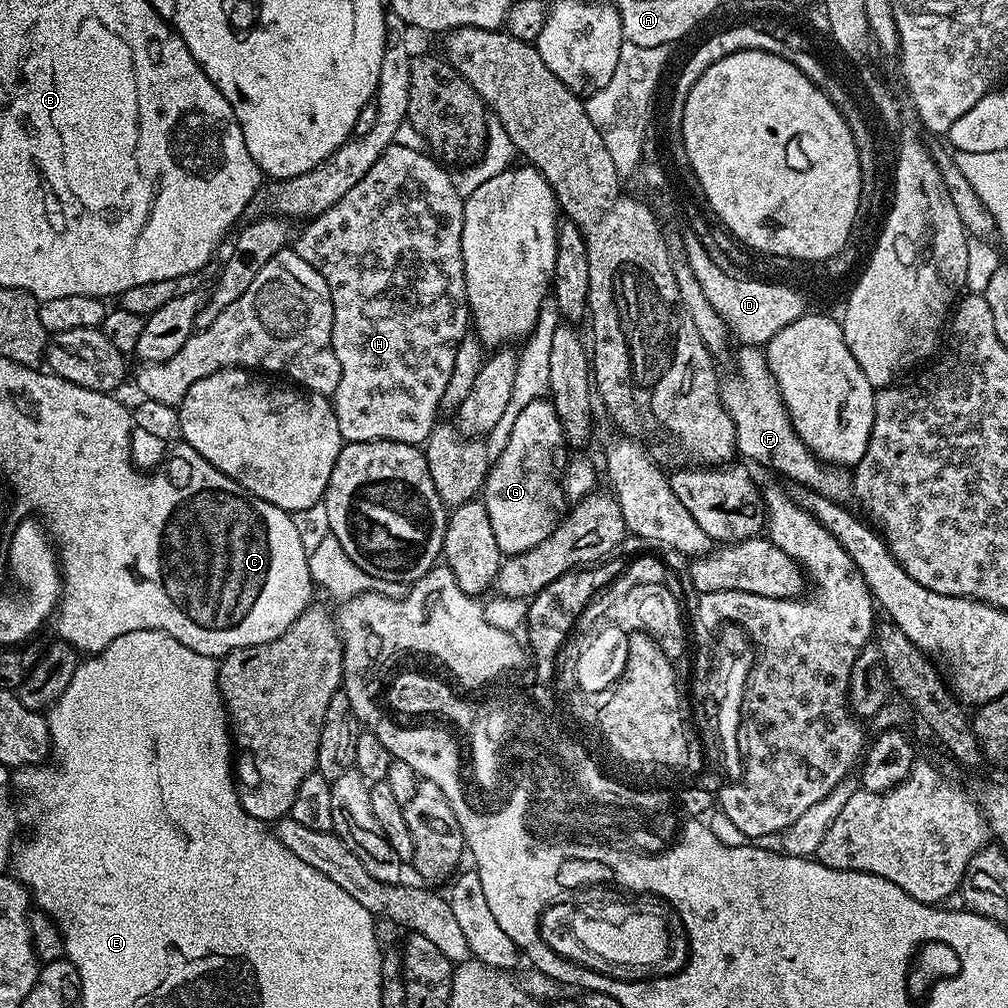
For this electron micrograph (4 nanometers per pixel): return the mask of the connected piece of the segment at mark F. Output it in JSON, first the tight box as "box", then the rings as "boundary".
{"box":[720,346,853,505],"boundary":[[[744,346],[735,353],[736,376],[732,376],[728,381],[724,380],[720,385],[720,400],[724,404],[724,409],[730,414],[730,418],[736,427],[736,451],[745,461],[753,460],[756,464],[761,464],[764,468],[769,468],[772,472],[777,472],[780,476],[785,476],[788,480],[793,480],[796,486],[808,488],[812,492],[822,494],[822,498],[830,498],[836,504],[847,505],[848,499],[853,499],[852,472],[847,467],[837,466],[819,460],[812,451],[802,442],[802,438],[794,430],[792,420],[788,417],[788,411],[784,405],[782,394],[778,390],[776,380],[772,372],[768,369],[768,357],[759,347]]]}

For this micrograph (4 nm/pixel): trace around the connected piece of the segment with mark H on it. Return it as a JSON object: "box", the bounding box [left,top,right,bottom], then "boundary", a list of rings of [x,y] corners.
{"box":[294,143,470,445],"boundary":[[[392,143],[389,148],[370,166],[366,178],[358,182],[330,210],[321,216],[314,216],[303,225],[300,237],[295,237],[294,251],[300,255],[322,278],[326,278],[326,286],[330,286],[332,295],[332,345],[338,358],[338,366],[342,366],[342,378],[338,378],[338,390],[334,393],[334,407],[338,418],[338,430],[346,442],[370,442],[371,440],[389,440],[403,444],[423,445],[438,423],[436,411],[441,411],[440,399],[446,390],[446,382],[450,382],[450,370],[454,370],[454,350],[458,350],[458,342],[469,335],[470,313],[466,298],[466,274],[462,262],[462,222],[464,221],[465,197],[458,187],[457,181],[443,168],[439,159],[433,158],[427,151],[411,149]]]}

